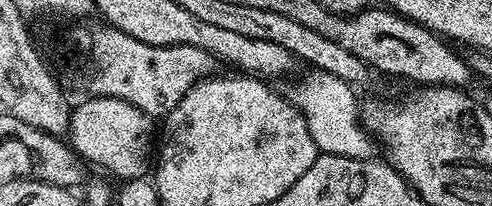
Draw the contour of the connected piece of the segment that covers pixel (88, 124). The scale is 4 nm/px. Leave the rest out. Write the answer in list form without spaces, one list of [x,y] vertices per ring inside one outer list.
[[[91,96],[86,99],[71,112],[67,133],[71,148],[86,163],[101,166],[122,181],[142,179],[150,171],[155,148],[152,117],[124,99],[112,96]]]

